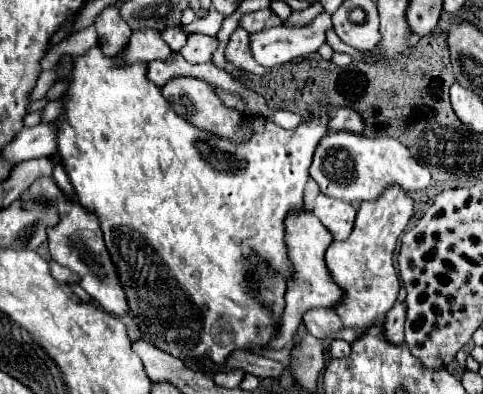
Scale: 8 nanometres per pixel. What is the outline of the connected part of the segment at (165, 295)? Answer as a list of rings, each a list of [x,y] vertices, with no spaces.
[[[95,45],[83,57],[75,59],[73,69],[67,79],[69,87],[67,87],[65,95],[61,97],[63,113],[53,123],[57,151],[61,155],[61,163],[69,175],[69,181],[75,189],[77,201],[81,205],[85,205],[87,209],[93,209],[93,213],[97,213],[97,217],[99,217],[99,223],[101,223],[101,229],[105,235],[105,245],[113,257],[113,263],[119,269],[119,277],[121,277],[121,283],[127,293],[131,315],[135,317],[135,321],[139,325],[141,337],[145,337],[145,341],[149,341],[151,345],[157,345],[159,349],[171,353],[173,357],[181,357],[187,363],[195,361],[197,357],[209,357],[213,363],[223,363],[233,349],[251,349],[255,345],[263,347],[277,333],[279,325],[273,323],[273,317],[269,315],[269,311],[263,309],[263,305],[255,297],[255,291],[249,289],[245,283],[245,275],[247,275],[245,257],[251,251],[257,251],[257,253],[261,253],[261,257],[267,259],[267,263],[277,273],[281,273],[285,279],[291,277],[291,263],[287,259],[285,241],[283,241],[283,235],[285,235],[283,217],[287,217],[287,213],[293,207],[299,207],[303,203],[303,191],[305,191],[305,183],[309,179],[309,165],[311,165],[313,149],[315,149],[317,141],[327,133],[327,123],[331,119],[331,107],[329,107],[327,99],[321,99],[317,103],[317,107],[309,113],[309,117],[297,129],[291,129],[291,131],[281,129],[269,117],[247,117],[249,123],[255,127],[255,133],[245,145],[233,145],[231,141],[213,137],[211,133],[205,133],[201,129],[193,129],[193,125],[189,125],[187,121],[177,117],[173,113],[171,105],[167,103],[167,99],[163,97],[161,87],[157,87],[155,83],[151,83],[147,79],[147,63],[139,61],[133,65],[121,65],[123,53],[125,53],[125,47],[117,55],[107,57],[101,51],[101,47]]]

